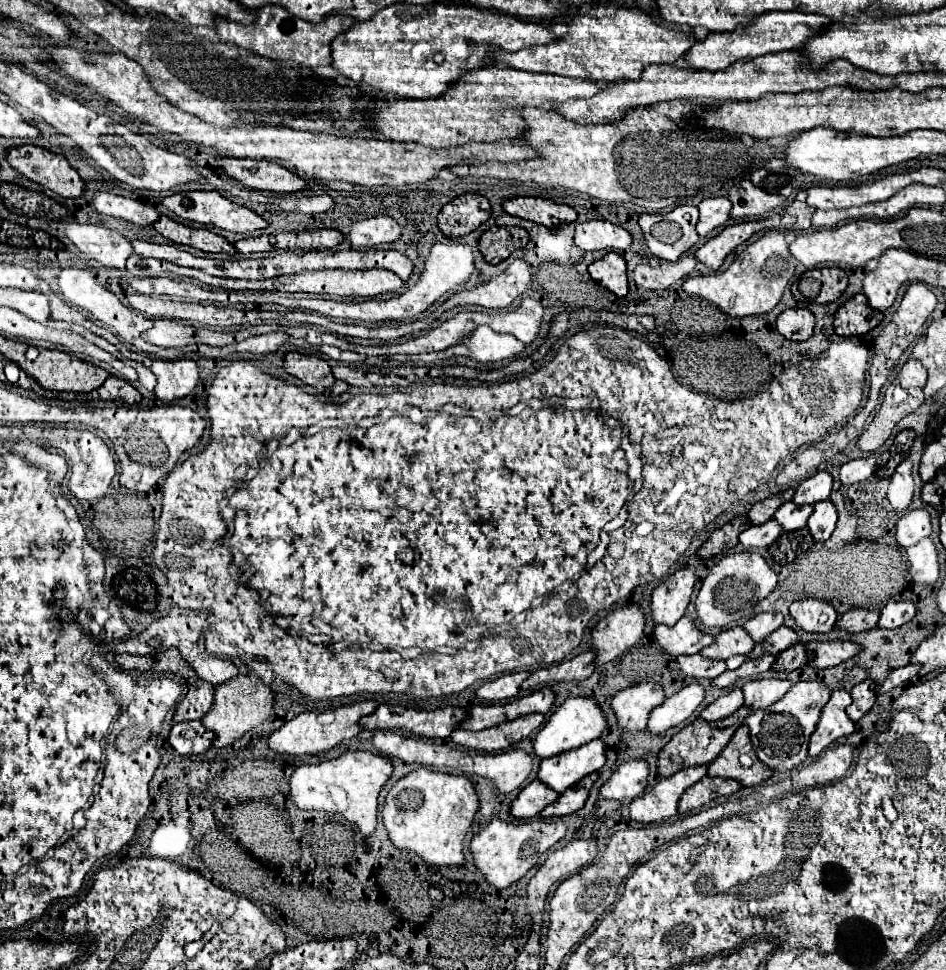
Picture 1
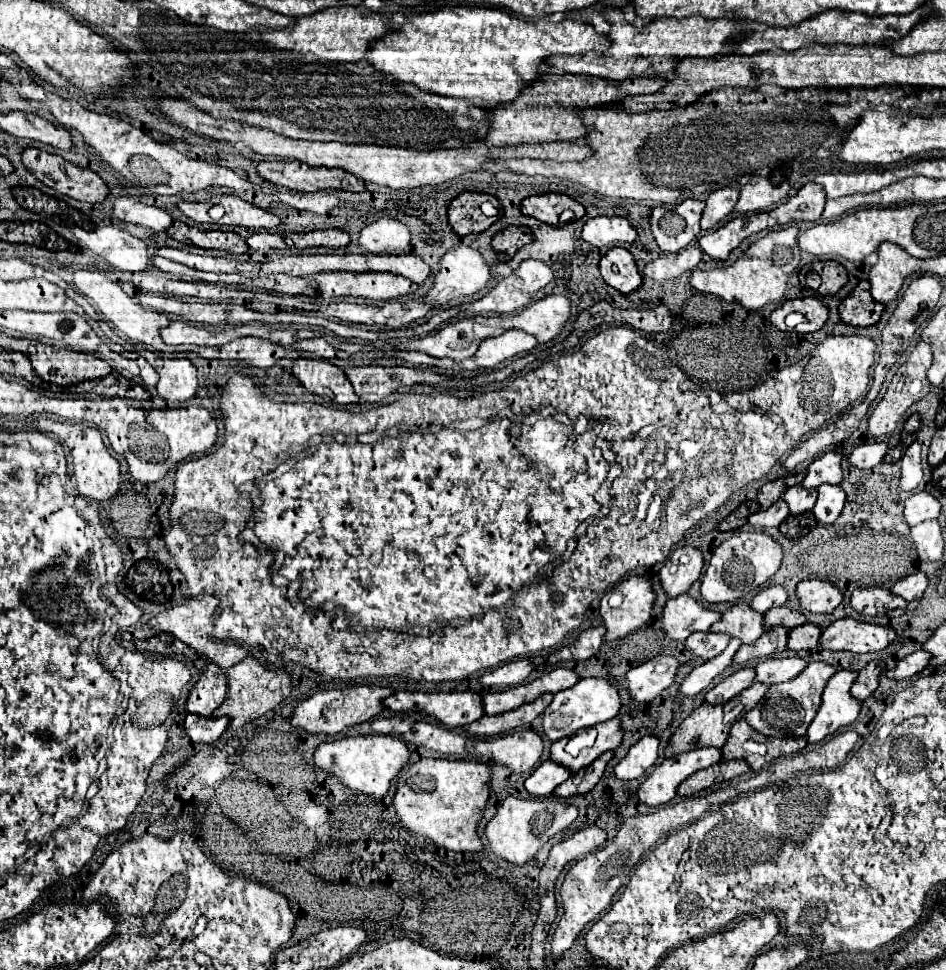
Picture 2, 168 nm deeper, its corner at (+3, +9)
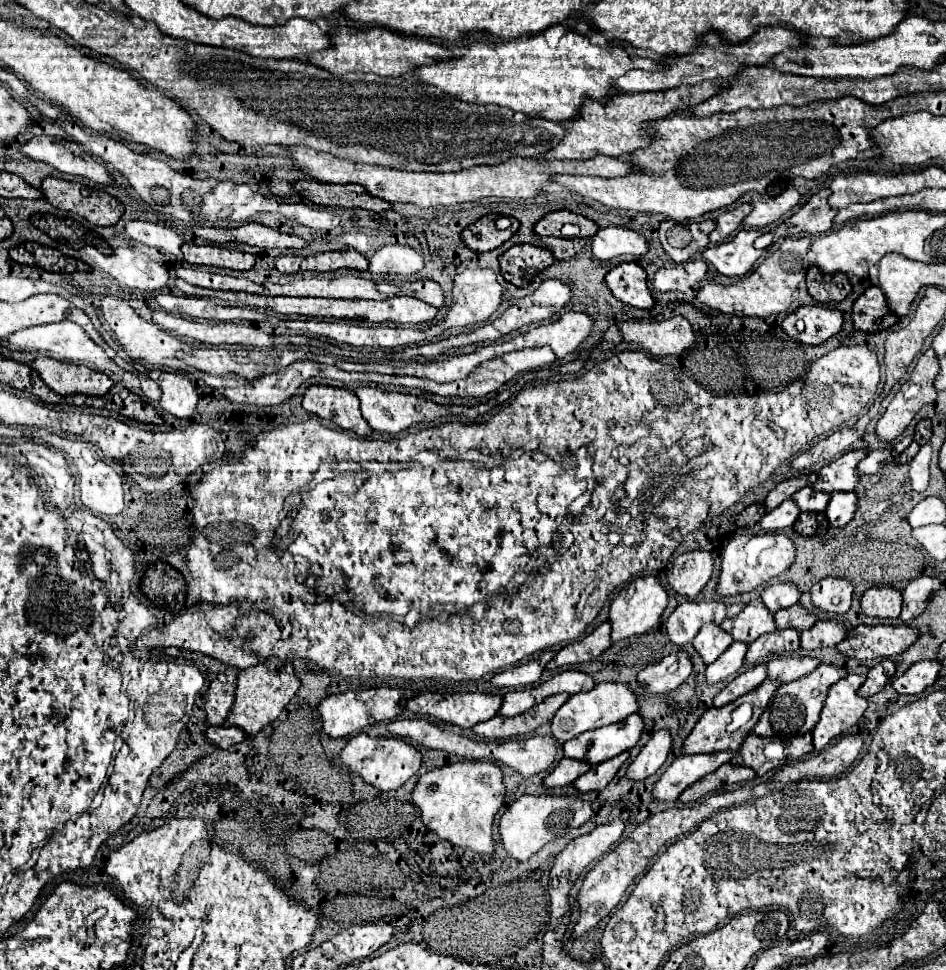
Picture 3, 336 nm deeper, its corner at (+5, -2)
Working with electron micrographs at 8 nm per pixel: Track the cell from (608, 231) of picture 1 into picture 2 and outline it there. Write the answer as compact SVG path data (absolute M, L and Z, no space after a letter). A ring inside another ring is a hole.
M592 217L582 227L582 239L594 247L606 247L610 243L632 243L636 239L634 227L624 217Z

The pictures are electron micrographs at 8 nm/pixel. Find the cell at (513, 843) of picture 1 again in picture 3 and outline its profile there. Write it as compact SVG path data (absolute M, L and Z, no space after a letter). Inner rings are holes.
M520 796L514 804L506 808L500 818L500 842L506 852L518 862L526 862L532 854L536 854L550 840L564 836L568 830L582 826L592 816L592 806L582 796Z

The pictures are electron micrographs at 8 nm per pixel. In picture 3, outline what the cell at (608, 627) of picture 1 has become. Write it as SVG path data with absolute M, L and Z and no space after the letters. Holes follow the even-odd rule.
M642 576L632 583L632 596L622 590L610 604L612 640L634 636L640 628L646 634L660 622L664 608L668 606L668 592L656 576Z

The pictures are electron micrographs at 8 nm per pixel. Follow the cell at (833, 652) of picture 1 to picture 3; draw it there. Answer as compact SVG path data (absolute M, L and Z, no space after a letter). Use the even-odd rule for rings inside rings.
M906 624L858 626L858 630L852 630L852 634L838 646L838 652L858 660L890 658L894 654L908 650L918 640L918 636L920 632Z

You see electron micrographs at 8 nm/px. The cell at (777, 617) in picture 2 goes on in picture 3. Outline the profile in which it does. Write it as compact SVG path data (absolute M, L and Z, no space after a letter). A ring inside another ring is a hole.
M794 604L790 608L784 608L780 612L776 612L776 624L778 628L796 628L796 630L808 630L816 624L816 616L812 612L808 612L804 606Z

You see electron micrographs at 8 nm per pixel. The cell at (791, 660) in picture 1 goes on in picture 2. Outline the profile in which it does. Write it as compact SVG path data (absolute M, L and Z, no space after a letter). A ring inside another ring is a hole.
M804 623L788 631L788 649L790 651L814 649L818 645L818 637L820 637L820 627L812 623Z

